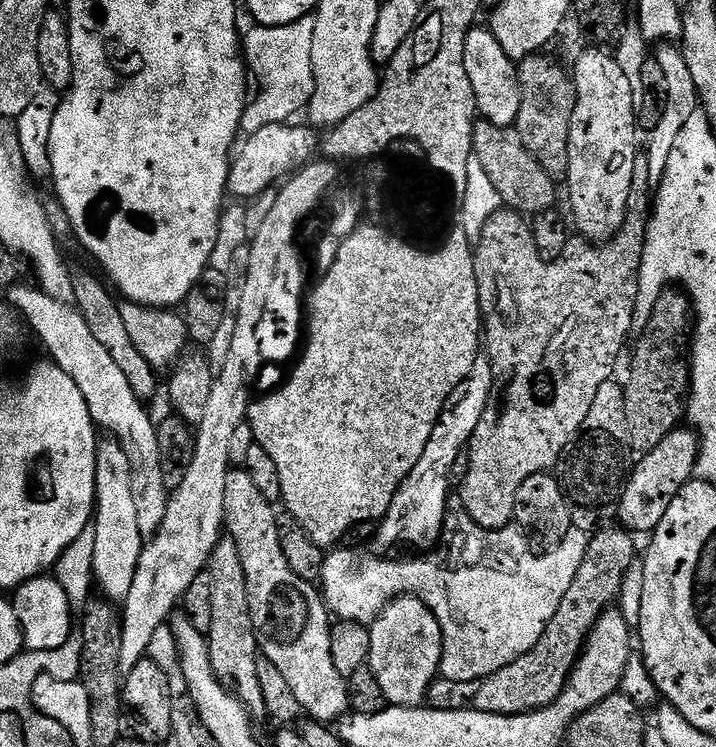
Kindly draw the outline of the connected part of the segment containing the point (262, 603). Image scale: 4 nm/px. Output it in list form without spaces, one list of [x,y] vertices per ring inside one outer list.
[[[229,471],[224,526],[238,546],[242,570],[246,570],[246,590],[263,659],[274,662],[286,674],[294,698],[298,698],[301,709],[307,715],[309,712],[313,721],[336,722],[349,715],[352,693],[349,681],[334,664],[334,616],[325,604],[321,589],[313,581],[300,578],[288,565],[282,552],[278,512],[272,506],[273,501],[258,488],[249,472]]]

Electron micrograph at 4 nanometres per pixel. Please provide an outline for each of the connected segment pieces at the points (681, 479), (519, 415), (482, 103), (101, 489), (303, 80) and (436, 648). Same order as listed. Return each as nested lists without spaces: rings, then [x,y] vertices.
[[[677,426],[670,434],[666,434],[666,438],[662,438],[662,442],[654,446],[654,450],[643,453],[637,459],[640,461],[637,462],[633,472],[631,469],[624,490],[620,494],[619,523],[633,534],[655,532],[666,510],[670,510],[670,502],[674,502],[677,494],[695,477],[699,457],[700,437],[691,427]]]
[[[638,158],[634,162],[634,178],[630,178],[630,199],[626,202],[626,218],[618,234],[611,240],[593,242],[583,236],[573,235],[566,242],[566,250],[557,260],[543,260],[538,254],[538,246],[534,246],[532,225],[521,213],[511,210],[495,212],[482,226],[482,234],[474,244],[476,258],[476,277],[478,278],[478,294],[480,295],[480,310],[482,313],[482,328],[486,333],[486,355],[492,361],[492,389],[488,395],[488,405],[482,414],[482,422],[478,422],[478,430],[474,430],[472,442],[466,449],[466,464],[468,460],[468,477],[460,488],[460,500],[468,511],[471,523],[481,530],[499,530],[513,523],[516,515],[516,499],[518,490],[526,478],[539,472],[555,469],[560,463],[561,456],[569,451],[570,445],[579,437],[586,414],[590,414],[590,406],[594,406],[594,398],[598,394],[602,382],[613,379],[616,363],[620,360],[620,351],[628,340],[628,335],[634,332],[632,319],[636,313],[638,302],[638,278],[642,266],[642,254],[646,246],[648,233],[648,217],[652,215],[654,203],[654,186],[650,182],[650,162],[646,158]]]
[[[474,26],[466,34],[466,74],[470,77],[470,86],[474,86],[476,111],[483,119],[494,126],[512,128],[522,110],[520,79],[516,73],[518,64],[502,50],[498,38],[494,38],[491,27]]]
[[[114,438],[101,439],[96,446],[96,502],[94,523],[99,539],[94,544],[95,581],[104,590],[103,595],[113,602],[124,602],[134,586],[140,555],[146,536],[139,529],[137,507],[133,503],[130,486],[130,461],[126,450]]]
[[[315,15],[304,16],[286,26],[252,26],[242,40],[242,55],[254,81],[254,99],[244,112],[242,125],[251,134],[274,123],[286,124],[305,111],[314,94]]]
[[[397,595],[370,624],[372,633],[367,667],[371,668],[372,673],[378,678],[378,686],[382,686],[384,697],[392,706],[423,705],[433,682],[440,676],[440,664],[444,660],[444,635],[440,629],[440,623],[436,620],[432,609],[419,595],[411,595]]]

